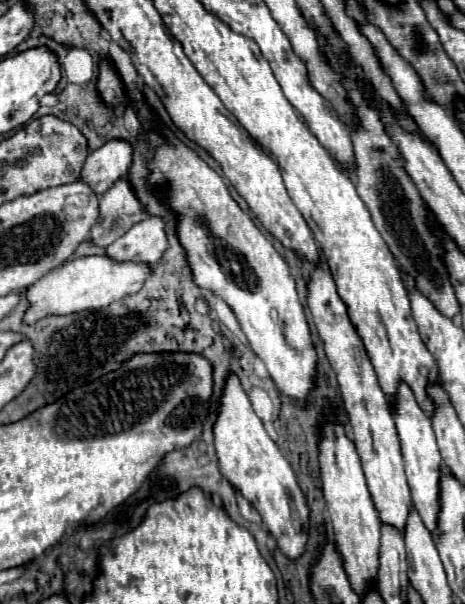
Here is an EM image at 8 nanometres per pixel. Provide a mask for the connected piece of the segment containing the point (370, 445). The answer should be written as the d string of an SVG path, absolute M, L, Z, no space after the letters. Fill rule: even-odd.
M320 265L316 267L316 273L308 285L308 305L314 317L318 335L324 341L326 357L330 359L330 365L338 377L344 407L348 411L352 433L354 433L354 445L360 455L362 469L364 469L378 517L384 525L392 525L394 529L404 531L410 509L412 509L412 501L410 501L410 489L404 475L404 463L400 455L400 441L398 441L394 417L388 407L388 399L378 387L378 381L368 361L368 355L364 351L364 345L348 319L346 305L336 293L334 279L330 271L324 271Z

